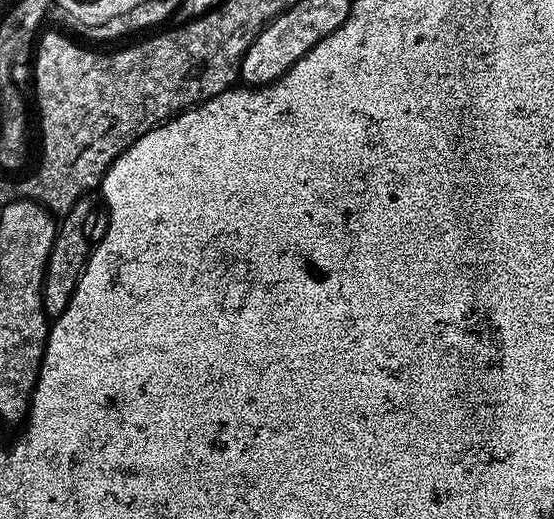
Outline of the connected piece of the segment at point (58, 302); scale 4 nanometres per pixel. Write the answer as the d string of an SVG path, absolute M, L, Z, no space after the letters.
M91 196L77 199L73 208L58 219L53 248L49 252L49 260L43 277L43 307L48 319L59 318L61 312L69 308L69 300L73 300L73 292L81 280L83 270L91 255L93 239L104 229L104 207L96 199L95 203L93 199L94 197Z

